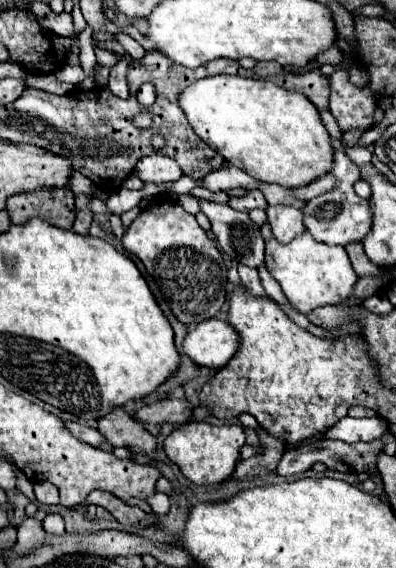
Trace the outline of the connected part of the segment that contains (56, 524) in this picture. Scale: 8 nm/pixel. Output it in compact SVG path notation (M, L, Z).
M51 512L51 514L47 514L45 516L45 520L43 520L43 528L45 528L45 532L49 532L49 534L63 534L65 532L65 522L63 522L63 516L61 514L57 514L57 512Z

